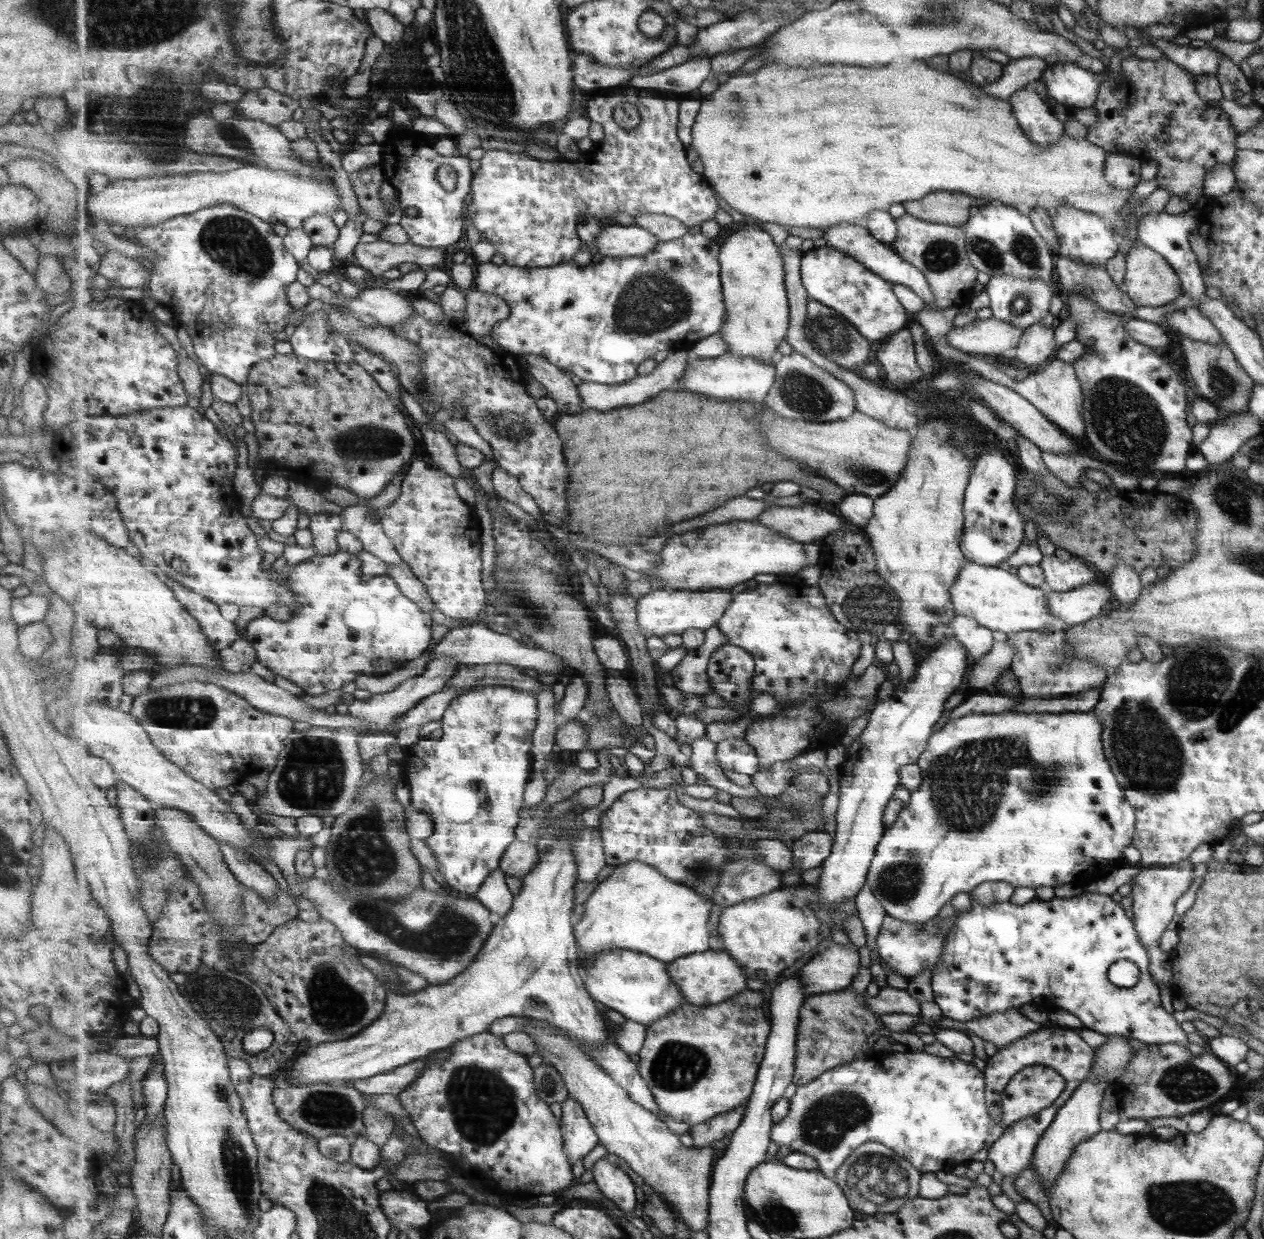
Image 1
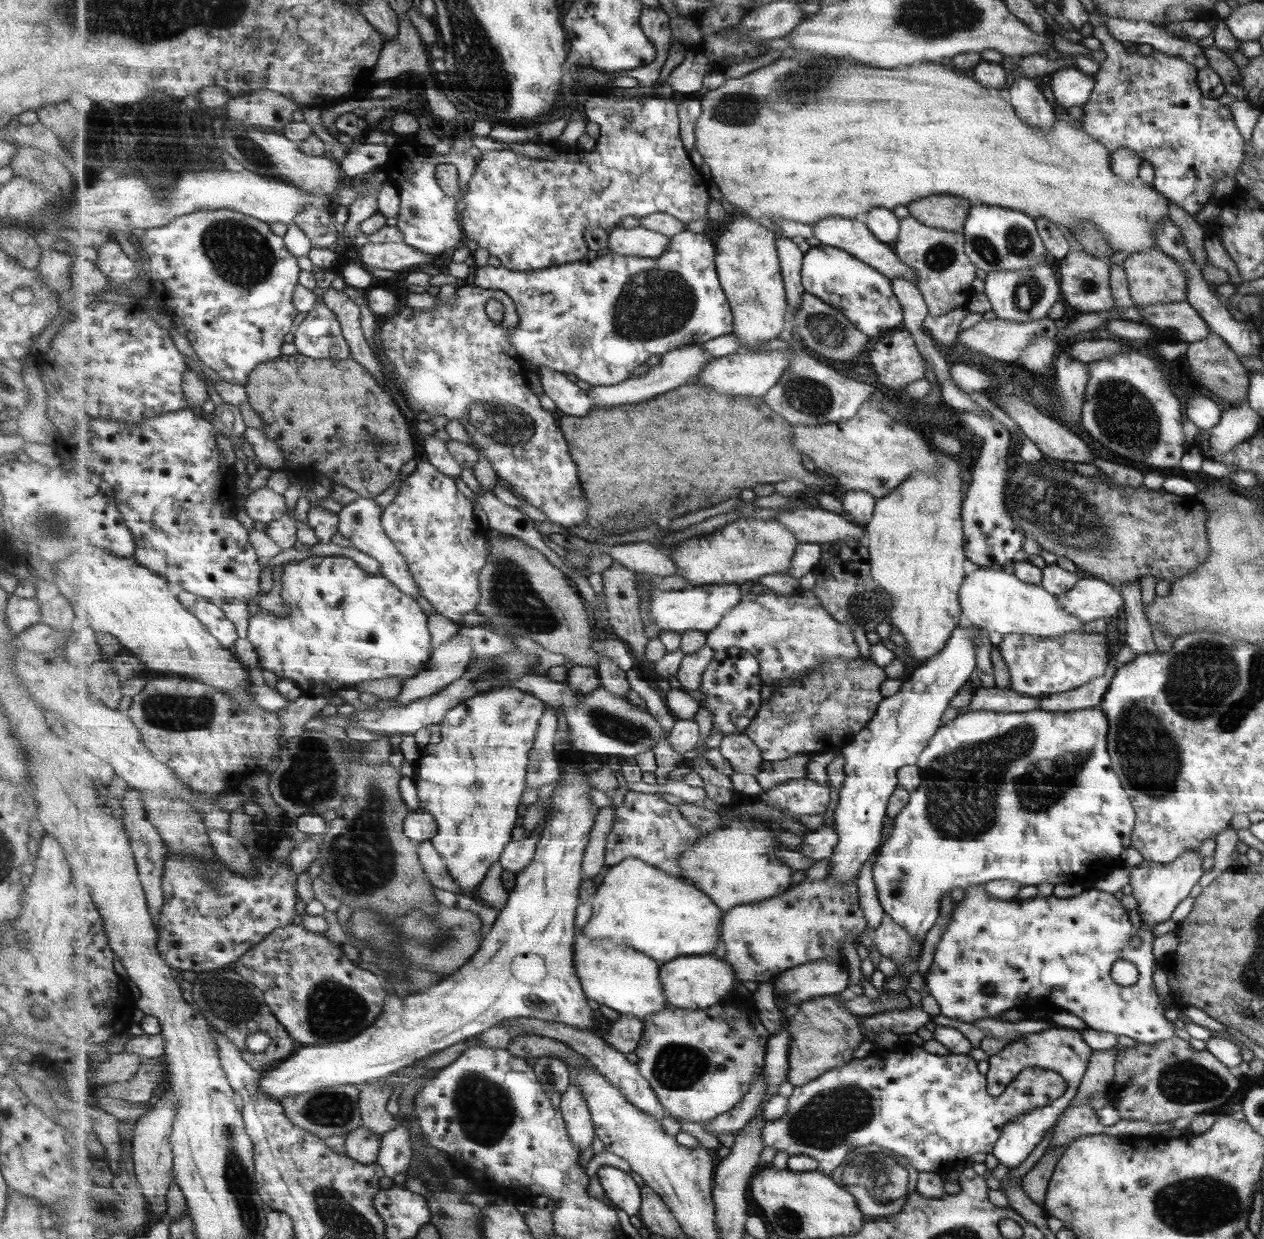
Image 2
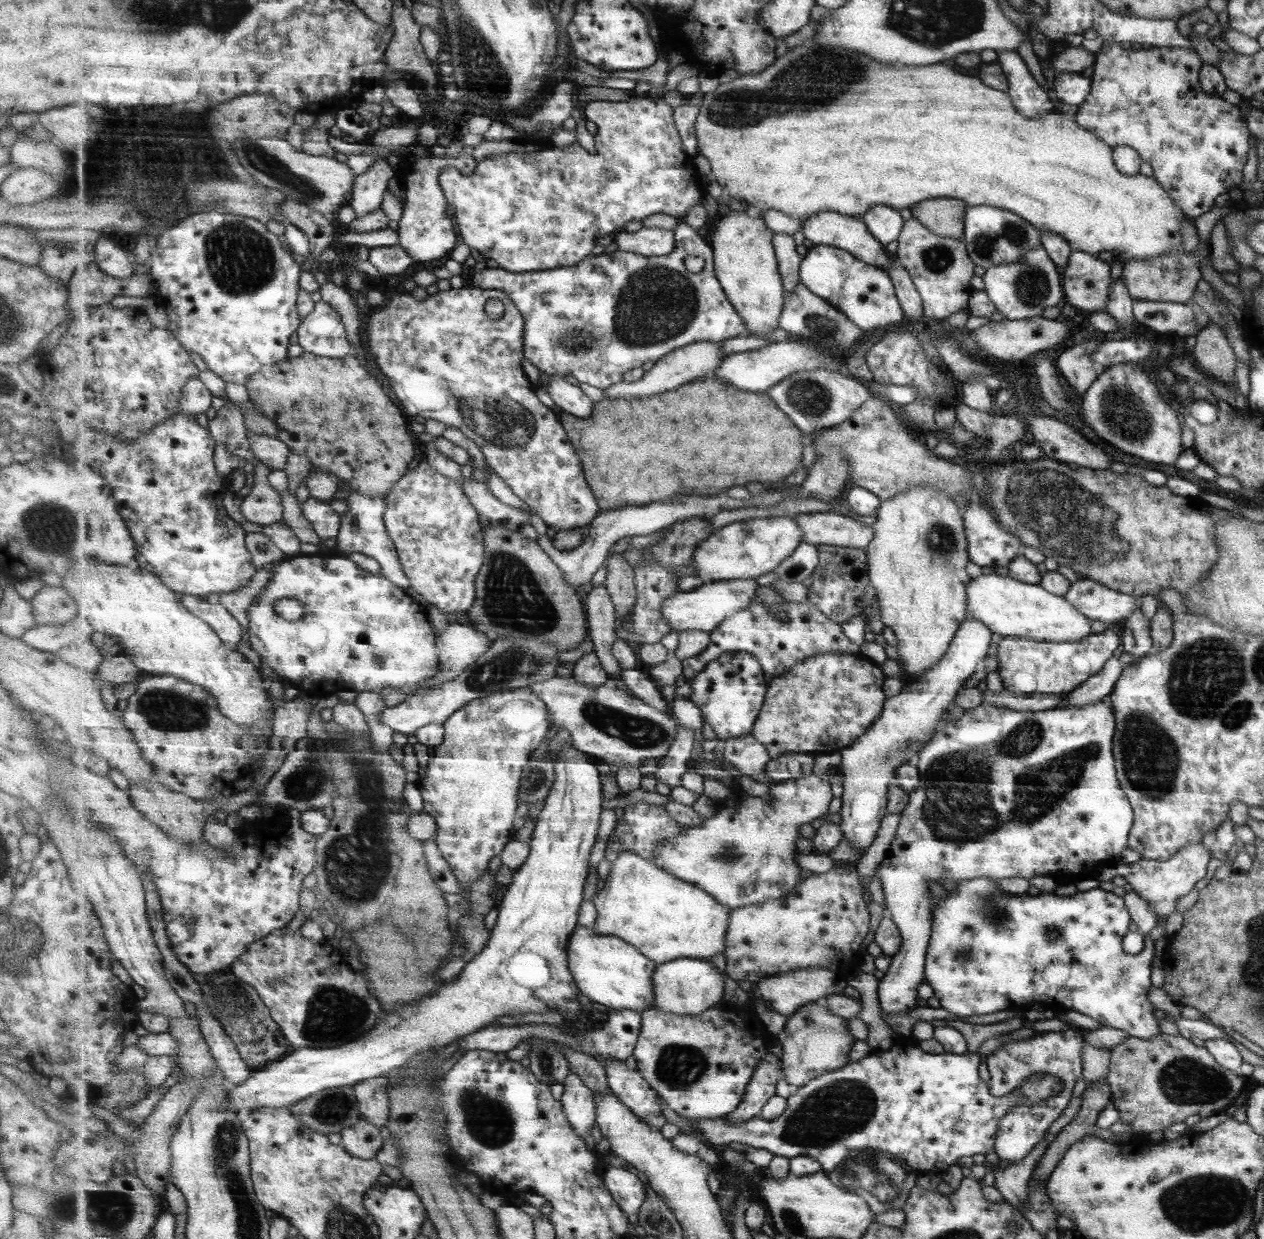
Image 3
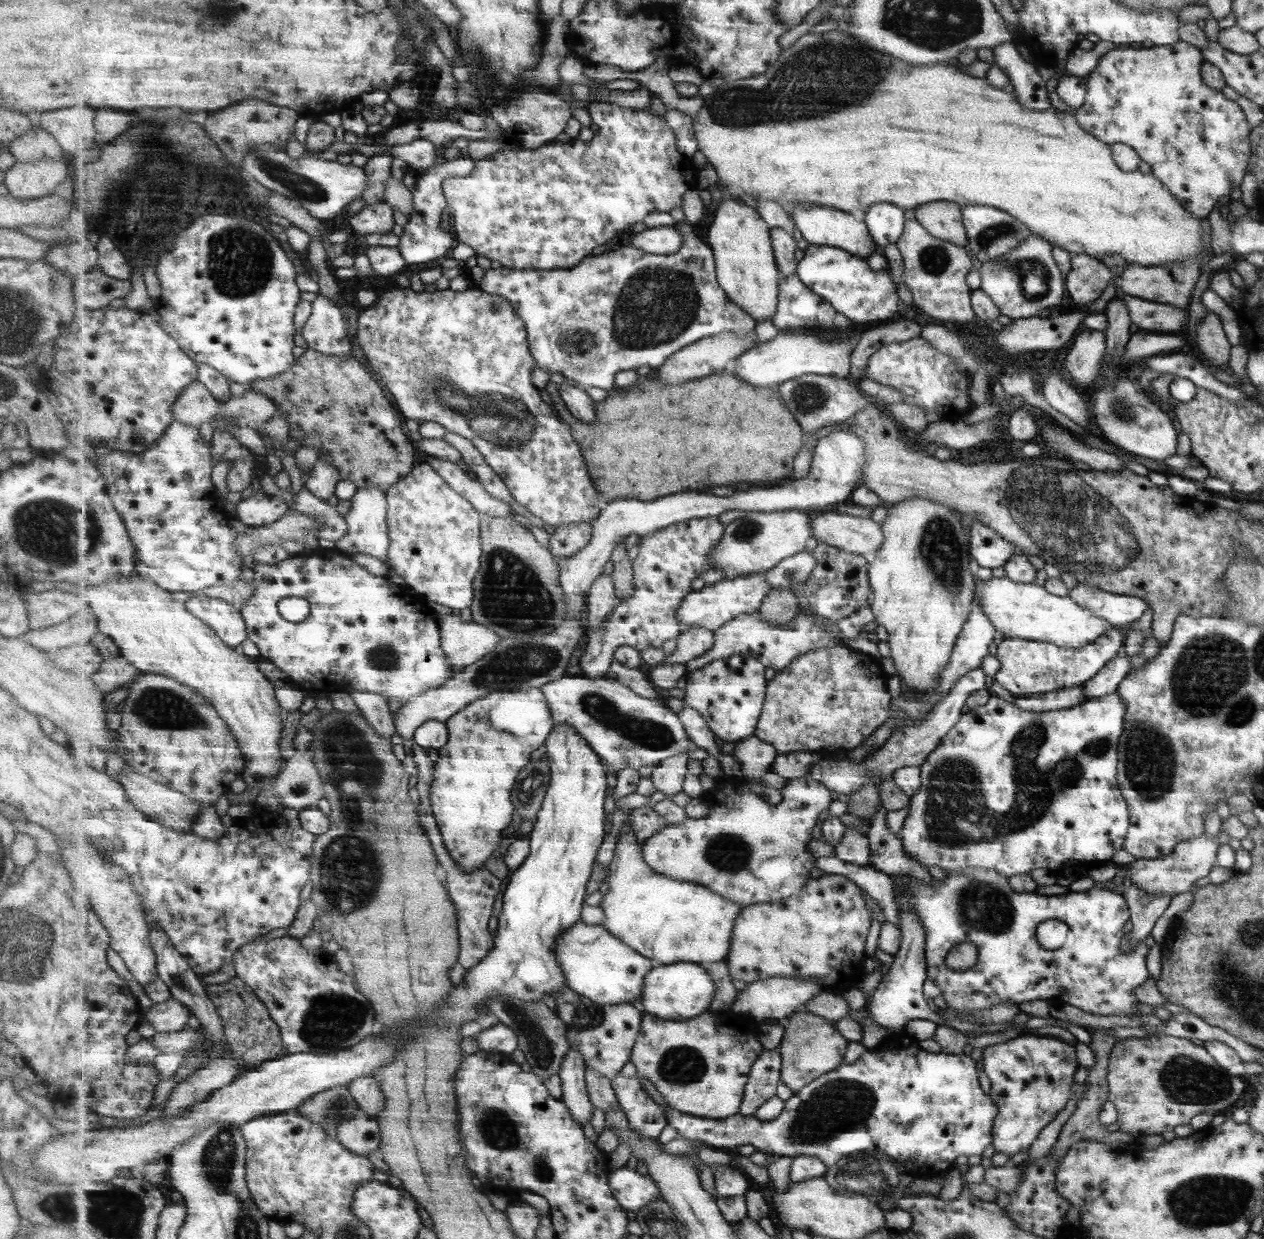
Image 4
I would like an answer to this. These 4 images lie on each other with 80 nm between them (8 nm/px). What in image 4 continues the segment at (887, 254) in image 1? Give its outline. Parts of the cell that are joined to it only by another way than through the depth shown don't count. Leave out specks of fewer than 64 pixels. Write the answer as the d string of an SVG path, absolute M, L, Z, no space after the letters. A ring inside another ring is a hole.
M795 207L790 211L790 215L795 228L809 244L845 249L863 259L869 258L874 252L876 242L873 242L874 238L866 222L857 220L848 212L827 207Z

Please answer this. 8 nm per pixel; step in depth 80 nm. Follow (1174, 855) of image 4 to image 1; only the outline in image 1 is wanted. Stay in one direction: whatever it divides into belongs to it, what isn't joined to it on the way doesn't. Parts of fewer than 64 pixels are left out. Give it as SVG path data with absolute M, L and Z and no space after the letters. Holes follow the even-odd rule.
M1185 859L1177 864L1169 866L1150 866L1149 868L1141 868L1133 878L1132 896L1132 912L1133 925L1136 928L1139 940L1143 943L1143 947L1148 953L1148 971L1151 973L1152 980L1155 980L1157 986L1166 986L1171 988L1171 967L1167 958L1169 952L1162 951L1159 948L1159 939L1161 933L1167 929L1167 925L1173 920L1173 905L1175 900L1183 894L1191 882L1192 866Z

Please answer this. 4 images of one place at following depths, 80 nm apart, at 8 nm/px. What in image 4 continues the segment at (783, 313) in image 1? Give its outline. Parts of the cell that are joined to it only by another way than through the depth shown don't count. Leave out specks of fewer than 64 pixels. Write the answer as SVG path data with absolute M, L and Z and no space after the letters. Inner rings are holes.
M736 194L724 199L707 234L716 256L716 272L729 299L748 312L757 322L772 320L779 311L780 284L784 276L776 261L772 229L752 202Z

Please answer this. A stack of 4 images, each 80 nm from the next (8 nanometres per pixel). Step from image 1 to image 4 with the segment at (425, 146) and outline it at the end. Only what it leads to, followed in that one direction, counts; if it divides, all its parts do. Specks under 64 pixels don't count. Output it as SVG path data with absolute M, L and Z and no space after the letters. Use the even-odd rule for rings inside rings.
M459 156L456 160L445 161L443 164L433 164L425 174L416 174L416 184L413 196L413 212L408 216L407 226L400 237L400 244L397 246L403 253L408 264L423 264L437 258L450 256L456 239L452 229L443 230L443 214L449 206L445 194L443 194L443 180L451 178L463 178L471 176L475 168L475 162L471 156L464 158Z

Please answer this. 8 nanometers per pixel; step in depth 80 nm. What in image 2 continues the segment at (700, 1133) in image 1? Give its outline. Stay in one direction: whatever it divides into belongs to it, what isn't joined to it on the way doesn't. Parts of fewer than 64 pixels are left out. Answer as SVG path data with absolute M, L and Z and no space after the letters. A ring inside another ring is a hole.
M762 1073L760 1079L751 1087L751 1092L745 1095L745 1098L735 1108L724 1115L719 1115L716 1120L704 1124L706 1132L713 1137L730 1133L738 1134L753 1120L753 1115L756 1115L765 1097L766 1080L764 1079L764 1073Z

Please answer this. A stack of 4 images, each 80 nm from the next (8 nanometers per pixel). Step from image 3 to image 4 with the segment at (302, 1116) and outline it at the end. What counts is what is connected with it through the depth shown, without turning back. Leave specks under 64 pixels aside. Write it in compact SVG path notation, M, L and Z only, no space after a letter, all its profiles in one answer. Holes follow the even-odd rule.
M337 1086L318 1092L298 1108L298 1111L325 1131L334 1130L351 1120L360 1111L359 1103L348 1086Z

